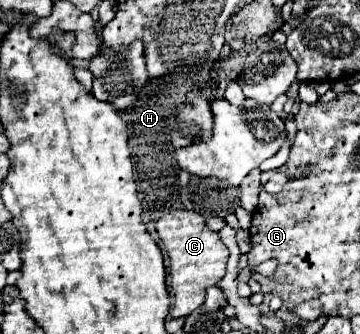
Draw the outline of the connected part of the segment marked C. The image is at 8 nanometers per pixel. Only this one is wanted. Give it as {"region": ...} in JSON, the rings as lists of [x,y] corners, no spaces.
{"region":[[[172,210],[172,212],[164,214],[160,220],[156,220],[154,224],[156,224],[156,232],[158,232],[160,240],[164,242],[168,258],[170,258],[168,274],[170,274],[170,290],[174,296],[170,316],[184,318],[204,302],[206,288],[218,284],[218,280],[224,276],[228,248],[222,244],[218,232],[212,232],[206,228],[204,216],[198,212]]]}

